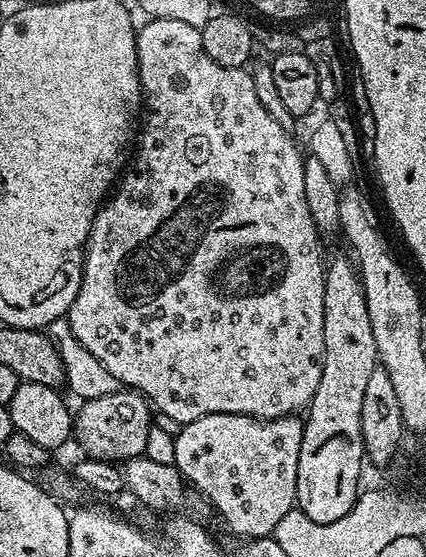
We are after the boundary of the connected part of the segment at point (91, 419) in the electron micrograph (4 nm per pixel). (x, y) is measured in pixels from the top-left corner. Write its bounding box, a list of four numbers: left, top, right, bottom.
[74,389,154,461]

